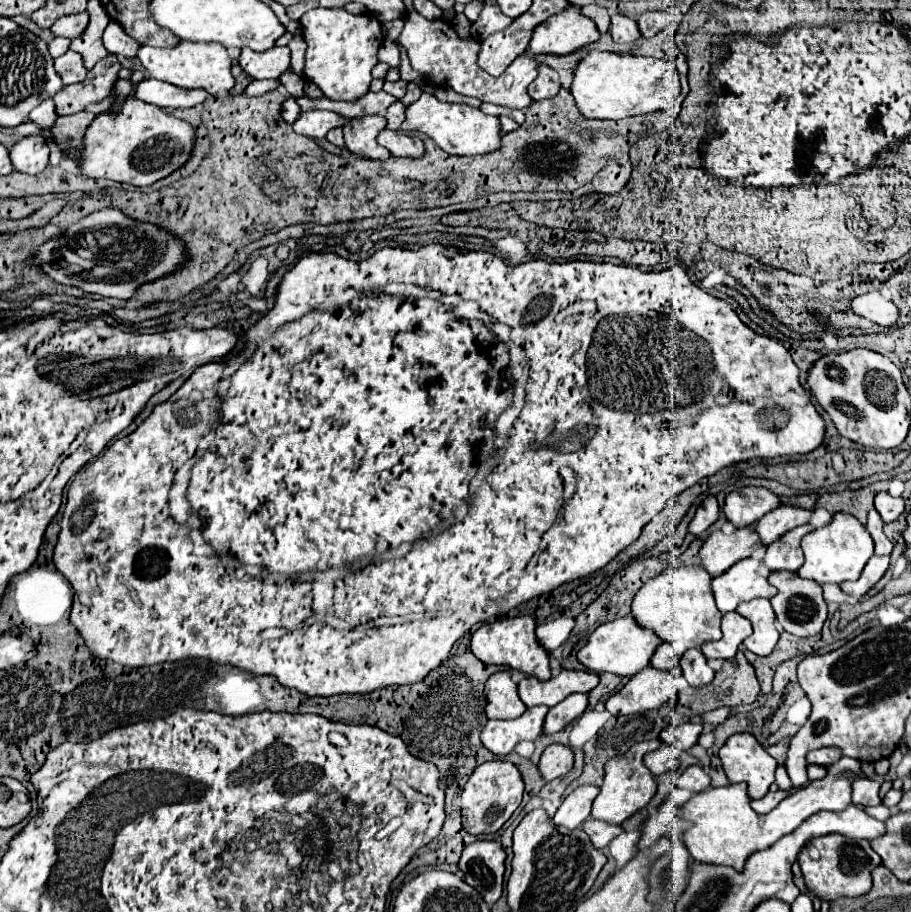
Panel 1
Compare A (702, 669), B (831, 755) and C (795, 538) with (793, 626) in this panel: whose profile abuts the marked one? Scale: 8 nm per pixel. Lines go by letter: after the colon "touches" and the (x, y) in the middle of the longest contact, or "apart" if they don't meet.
A: apart
B: apart
C: touches (784, 569)

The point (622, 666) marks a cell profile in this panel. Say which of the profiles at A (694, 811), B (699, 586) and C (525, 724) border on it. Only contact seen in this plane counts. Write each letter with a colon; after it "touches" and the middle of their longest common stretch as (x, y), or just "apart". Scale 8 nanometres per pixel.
A: apart
B: touches (646, 628)
C: apart

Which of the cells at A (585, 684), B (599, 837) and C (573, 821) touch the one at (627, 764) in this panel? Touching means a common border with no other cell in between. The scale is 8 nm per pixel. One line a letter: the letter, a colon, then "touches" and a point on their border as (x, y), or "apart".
A: apart
B: touches (606, 821)
C: touches (593, 802)

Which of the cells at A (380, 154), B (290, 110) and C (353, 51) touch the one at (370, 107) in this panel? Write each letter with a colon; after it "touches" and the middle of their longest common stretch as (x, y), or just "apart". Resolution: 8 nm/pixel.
A: touches (366, 115)
B: touches (298, 104)
C: touches (345, 100)

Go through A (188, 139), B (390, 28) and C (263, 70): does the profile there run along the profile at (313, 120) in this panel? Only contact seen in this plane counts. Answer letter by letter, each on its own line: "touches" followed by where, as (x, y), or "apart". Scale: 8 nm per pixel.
A: apart
B: apart
C: apart

